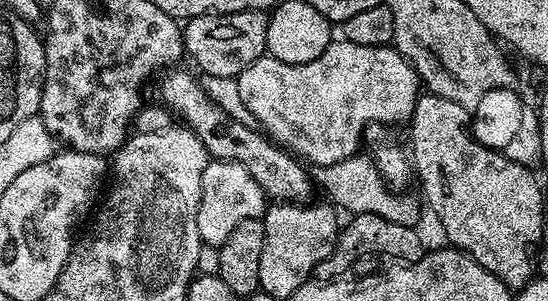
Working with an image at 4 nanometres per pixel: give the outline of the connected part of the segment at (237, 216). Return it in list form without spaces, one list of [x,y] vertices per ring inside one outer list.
[[[208,159],[201,174],[201,202],[197,206],[197,234],[204,245],[223,244],[240,222],[260,219],[268,207],[268,197],[263,195],[261,186],[253,182],[253,174],[249,174],[241,162]]]

